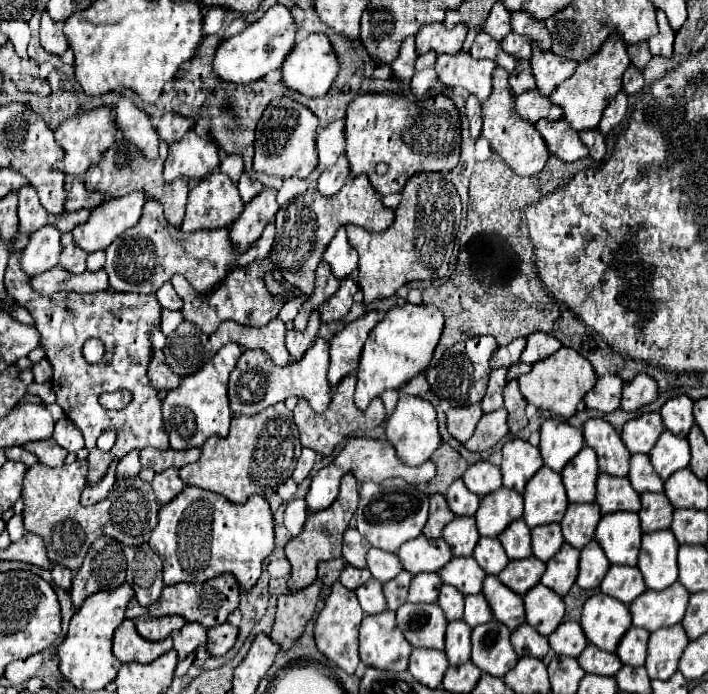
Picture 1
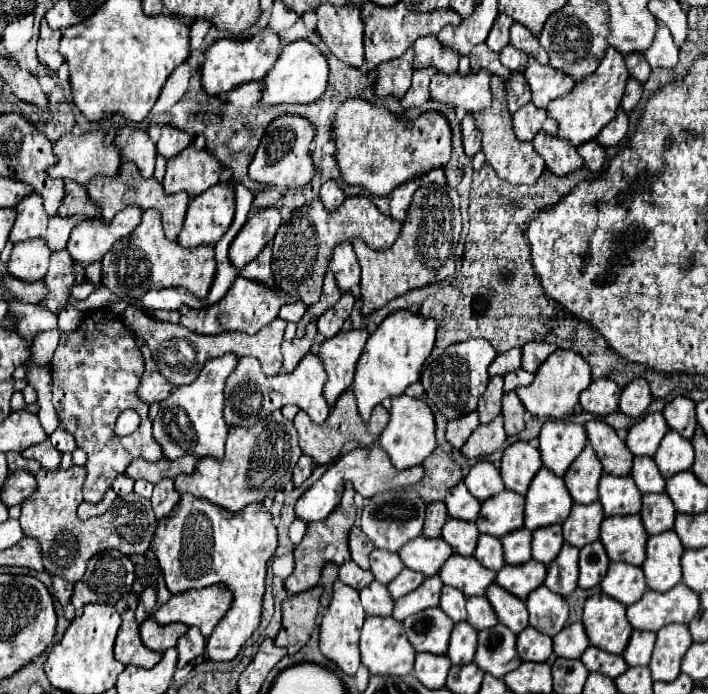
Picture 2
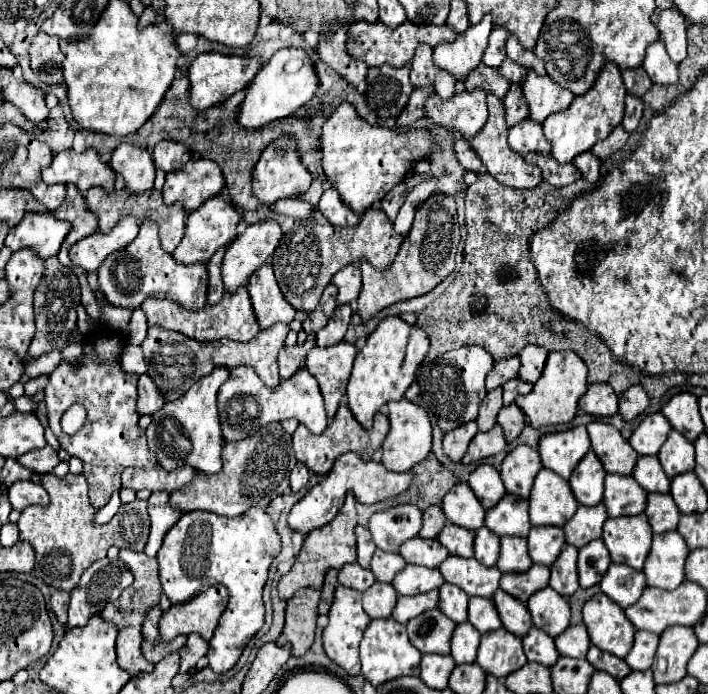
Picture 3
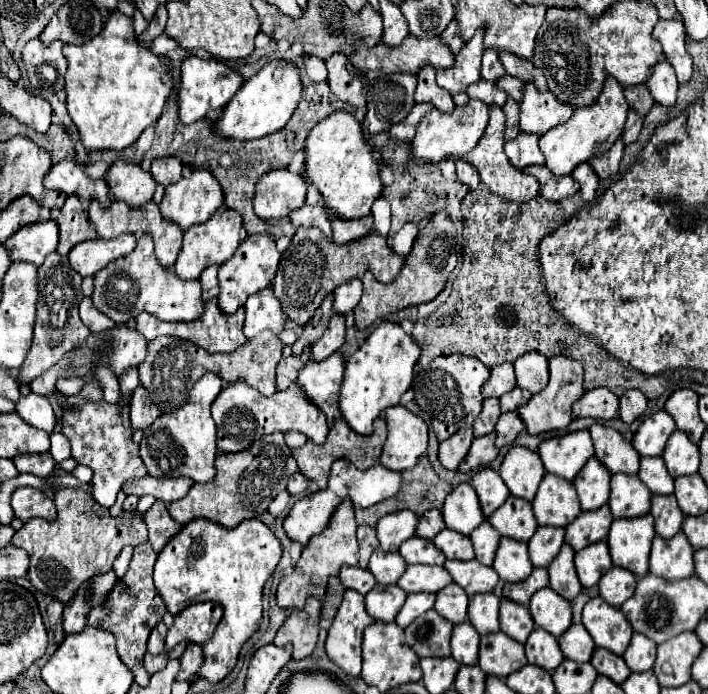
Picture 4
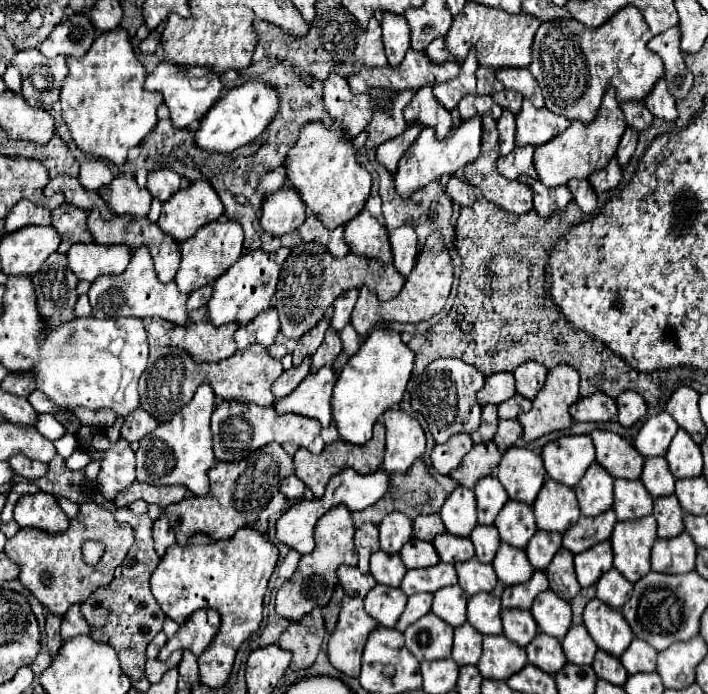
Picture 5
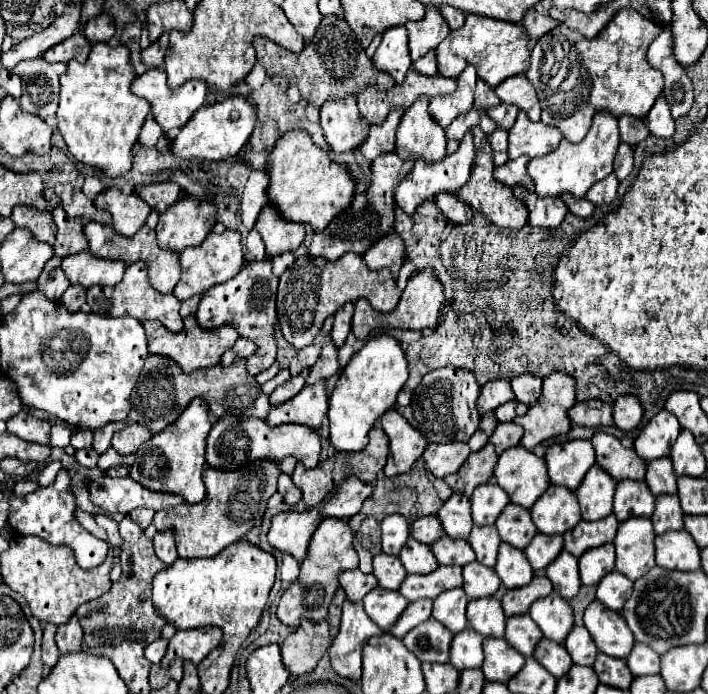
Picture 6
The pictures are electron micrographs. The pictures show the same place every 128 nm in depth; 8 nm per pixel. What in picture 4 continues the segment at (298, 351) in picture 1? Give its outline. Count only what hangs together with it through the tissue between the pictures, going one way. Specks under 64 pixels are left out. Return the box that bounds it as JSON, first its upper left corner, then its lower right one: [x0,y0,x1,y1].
[276,346,312,390]

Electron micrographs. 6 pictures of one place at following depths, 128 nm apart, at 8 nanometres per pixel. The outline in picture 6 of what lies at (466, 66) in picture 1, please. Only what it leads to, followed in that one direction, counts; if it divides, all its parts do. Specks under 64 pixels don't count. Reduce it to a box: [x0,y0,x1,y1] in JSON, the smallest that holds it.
[394,130,476,214]

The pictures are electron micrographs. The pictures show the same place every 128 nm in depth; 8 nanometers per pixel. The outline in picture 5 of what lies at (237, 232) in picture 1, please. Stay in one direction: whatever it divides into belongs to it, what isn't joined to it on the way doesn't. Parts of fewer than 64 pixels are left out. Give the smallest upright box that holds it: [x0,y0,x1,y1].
[208,248,280,324]

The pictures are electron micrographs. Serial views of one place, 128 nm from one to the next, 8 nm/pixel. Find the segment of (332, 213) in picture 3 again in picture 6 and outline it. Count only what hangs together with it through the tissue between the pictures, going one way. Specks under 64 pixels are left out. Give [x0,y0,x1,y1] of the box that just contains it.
[364,232,404,278]

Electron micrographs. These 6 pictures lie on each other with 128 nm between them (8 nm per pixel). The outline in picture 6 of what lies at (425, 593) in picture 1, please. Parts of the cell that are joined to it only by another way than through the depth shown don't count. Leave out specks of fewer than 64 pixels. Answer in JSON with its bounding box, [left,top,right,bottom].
[390,598,432,638]

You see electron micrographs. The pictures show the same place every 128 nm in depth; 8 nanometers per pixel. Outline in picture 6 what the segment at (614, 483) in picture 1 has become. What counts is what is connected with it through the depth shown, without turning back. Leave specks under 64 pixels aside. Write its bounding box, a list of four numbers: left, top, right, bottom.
[614,480,654,522]

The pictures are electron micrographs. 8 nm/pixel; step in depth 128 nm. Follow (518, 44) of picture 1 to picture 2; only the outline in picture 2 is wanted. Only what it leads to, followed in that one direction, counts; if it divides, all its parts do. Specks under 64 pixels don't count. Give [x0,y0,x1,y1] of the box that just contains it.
[500,44,528,72]

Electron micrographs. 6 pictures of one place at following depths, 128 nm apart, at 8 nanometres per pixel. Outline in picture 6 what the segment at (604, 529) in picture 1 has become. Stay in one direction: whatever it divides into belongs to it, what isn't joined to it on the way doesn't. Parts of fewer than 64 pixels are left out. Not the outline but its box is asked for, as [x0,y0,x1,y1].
[616,516,654,582]

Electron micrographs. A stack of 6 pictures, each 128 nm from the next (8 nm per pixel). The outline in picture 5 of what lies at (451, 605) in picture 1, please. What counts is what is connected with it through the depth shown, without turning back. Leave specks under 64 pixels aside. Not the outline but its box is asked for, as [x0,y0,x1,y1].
[432,584,468,626]

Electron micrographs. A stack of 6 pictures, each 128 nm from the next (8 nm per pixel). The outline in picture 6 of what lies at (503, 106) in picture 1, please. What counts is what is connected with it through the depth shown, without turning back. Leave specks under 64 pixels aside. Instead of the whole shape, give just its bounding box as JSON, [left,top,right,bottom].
[458,126,528,228]

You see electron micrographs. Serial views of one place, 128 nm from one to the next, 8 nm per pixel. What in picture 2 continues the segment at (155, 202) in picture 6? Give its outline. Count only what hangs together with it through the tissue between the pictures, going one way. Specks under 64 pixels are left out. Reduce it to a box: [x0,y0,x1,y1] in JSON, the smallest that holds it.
[156,126,194,158]

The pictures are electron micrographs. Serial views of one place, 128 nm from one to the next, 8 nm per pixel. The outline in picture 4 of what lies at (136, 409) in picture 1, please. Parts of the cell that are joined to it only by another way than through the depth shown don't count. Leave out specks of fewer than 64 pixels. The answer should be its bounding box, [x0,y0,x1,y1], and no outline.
[62,396,148,508]

